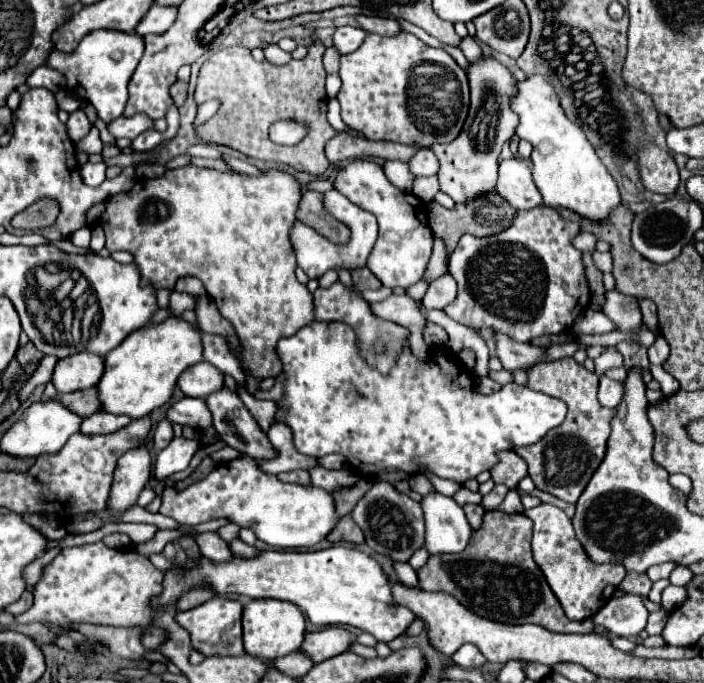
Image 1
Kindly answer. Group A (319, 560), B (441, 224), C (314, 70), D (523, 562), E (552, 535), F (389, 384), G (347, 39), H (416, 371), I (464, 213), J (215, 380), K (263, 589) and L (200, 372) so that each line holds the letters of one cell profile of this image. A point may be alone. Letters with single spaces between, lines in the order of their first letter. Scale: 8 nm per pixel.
A K
B I
C
D
E
F H
G
J L

